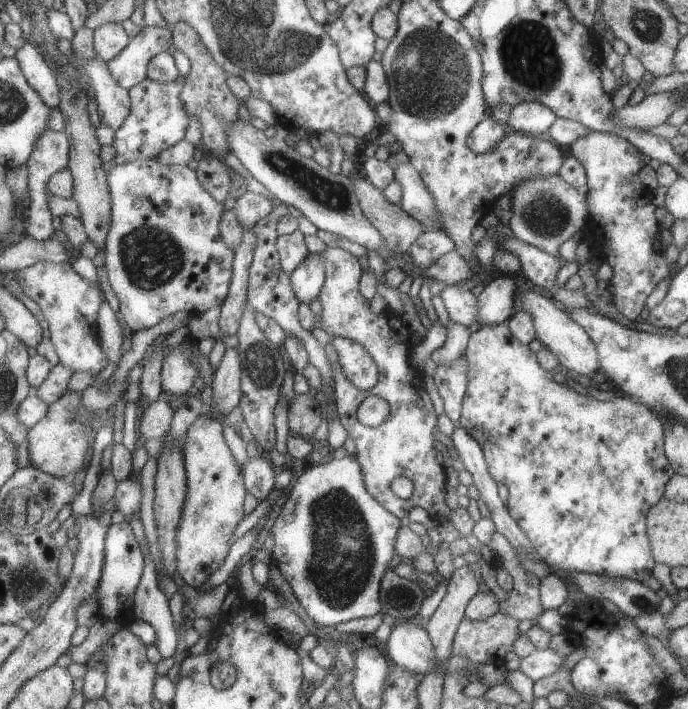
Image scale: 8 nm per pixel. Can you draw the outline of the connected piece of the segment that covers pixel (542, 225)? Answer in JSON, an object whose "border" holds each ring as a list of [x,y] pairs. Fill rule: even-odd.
{"border":[[[559,174],[528,180],[511,195],[512,209],[508,226],[516,238],[546,253],[559,255],[558,246],[568,241],[576,231],[587,229],[589,203],[587,194],[567,184]]]}

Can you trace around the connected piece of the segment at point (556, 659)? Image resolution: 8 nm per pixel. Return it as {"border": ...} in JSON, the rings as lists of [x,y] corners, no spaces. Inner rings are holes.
{"border":[[[535,649],[529,656],[521,659],[519,670],[524,672],[533,682],[536,682],[554,675],[563,666],[565,658],[551,649]]]}

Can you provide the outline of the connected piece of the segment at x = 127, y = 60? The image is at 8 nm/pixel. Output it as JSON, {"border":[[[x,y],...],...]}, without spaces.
{"border":[[[170,25],[160,28],[145,27],[143,32],[132,40],[120,57],[110,62],[110,69],[116,81],[128,90],[134,89],[149,78],[151,61],[168,51],[174,44],[173,30]]]}

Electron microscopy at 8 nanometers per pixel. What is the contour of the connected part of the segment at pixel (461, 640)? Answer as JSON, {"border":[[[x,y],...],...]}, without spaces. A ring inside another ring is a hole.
{"border":[[[500,612],[484,621],[469,620],[465,617],[458,626],[456,635],[454,636],[451,654],[464,656],[472,663],[490,662],[494,665],[502,665],[504,664],[502,655],[513,651],[514,642],[522,634],[518,629],[519,622],[514,618],[504,617],[503,613]]]}

